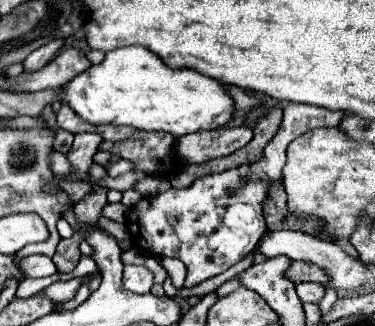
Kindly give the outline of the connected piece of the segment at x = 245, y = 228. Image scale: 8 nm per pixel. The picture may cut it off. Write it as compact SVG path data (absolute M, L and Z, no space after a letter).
M288 102L282 112L282 122L270 144L266 144L260 160L202 176L188 188L168 188L158 196L140 200L126 218L132 244L150 256L174 256L182 260L188 268L186 288L228 270L242 260L266 232L262 202L270 196L272 184L282 180L288 144L314 128L338 126L344 116L346 112L330 112L322 106Z

